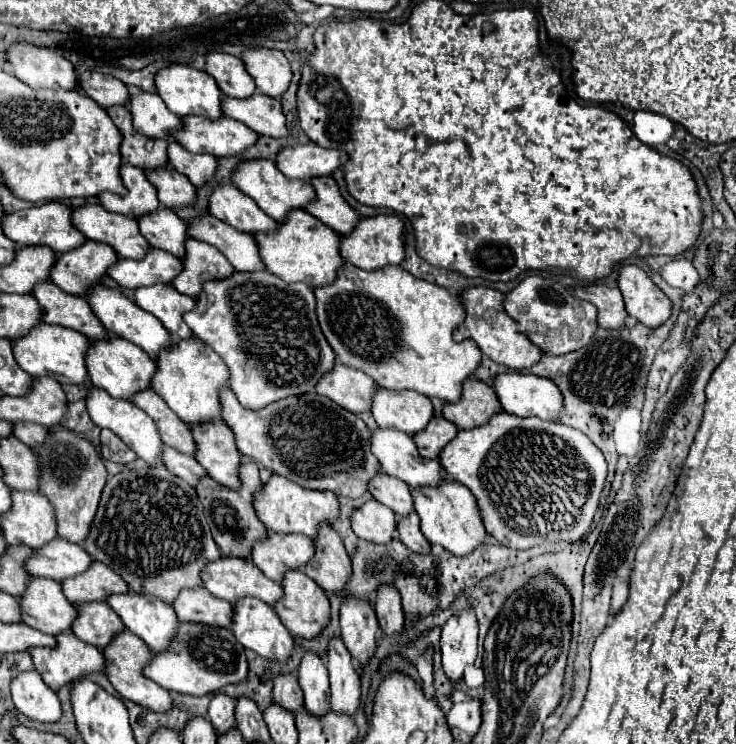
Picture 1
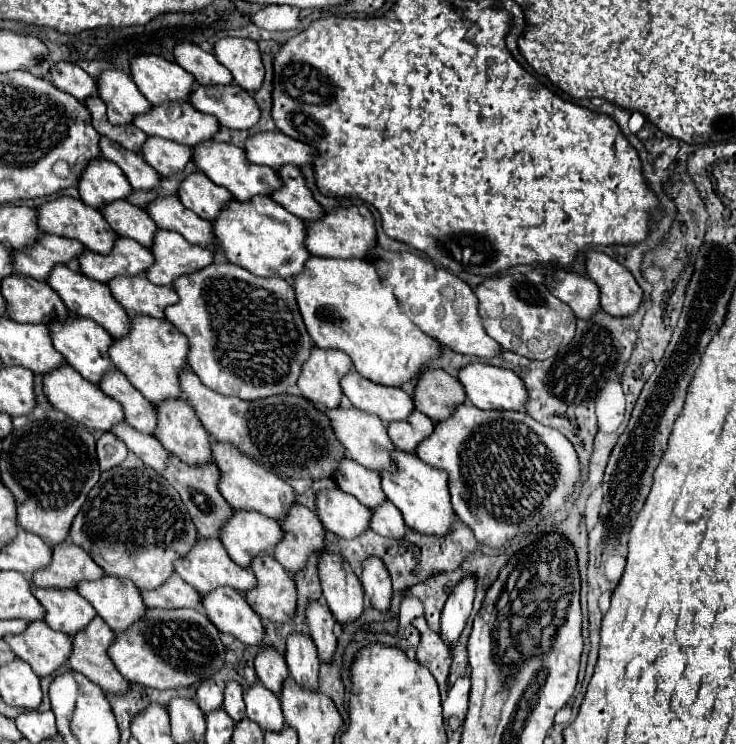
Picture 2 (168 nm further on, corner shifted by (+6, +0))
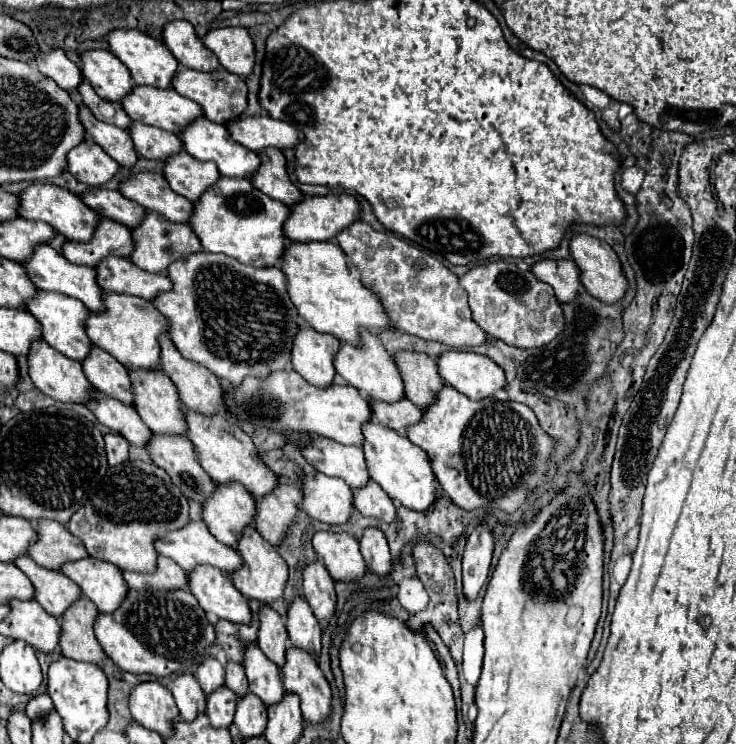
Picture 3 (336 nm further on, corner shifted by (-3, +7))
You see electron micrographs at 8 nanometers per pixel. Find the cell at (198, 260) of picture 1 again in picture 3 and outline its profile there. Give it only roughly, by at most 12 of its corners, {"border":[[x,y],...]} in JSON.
{"border":[[146,210],[132,228],[130,260],[162,272],[200,252],[188,224]]}

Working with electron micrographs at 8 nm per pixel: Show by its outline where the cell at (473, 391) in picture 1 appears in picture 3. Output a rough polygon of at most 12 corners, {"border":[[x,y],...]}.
{"border":[[396,352],[404,398],[418,408],[444,386],[436,360],[420,352]]}

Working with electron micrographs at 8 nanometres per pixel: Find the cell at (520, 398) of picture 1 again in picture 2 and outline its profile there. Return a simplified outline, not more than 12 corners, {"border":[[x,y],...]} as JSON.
{"border":[[471,363],[457,377],[479,409],[523,411],[523,379]]}

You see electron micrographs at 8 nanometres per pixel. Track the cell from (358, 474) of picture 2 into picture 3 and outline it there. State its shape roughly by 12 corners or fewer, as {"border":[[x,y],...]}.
{"border":[[312,438],[300,452],[352,490],[370,480],[358,446]]}

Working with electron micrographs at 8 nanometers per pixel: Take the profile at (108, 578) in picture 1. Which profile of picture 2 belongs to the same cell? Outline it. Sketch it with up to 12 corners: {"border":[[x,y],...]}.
{"border":[[55,545],[33,575],[43,589],[75,589],[105,573],[77,545]]}

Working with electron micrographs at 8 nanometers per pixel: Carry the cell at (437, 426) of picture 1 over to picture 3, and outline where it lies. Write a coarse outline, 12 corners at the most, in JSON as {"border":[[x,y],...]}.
{"border":[[404,398],[398,402],[370,400],[380,424],[404,434],[422,410]]}

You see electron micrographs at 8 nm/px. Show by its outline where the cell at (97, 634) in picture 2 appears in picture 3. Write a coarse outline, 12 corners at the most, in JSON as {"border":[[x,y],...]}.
{"border":[[80,598],[60,624],[64,656],[92,664],[106,658],[92,630],[98,610]]}

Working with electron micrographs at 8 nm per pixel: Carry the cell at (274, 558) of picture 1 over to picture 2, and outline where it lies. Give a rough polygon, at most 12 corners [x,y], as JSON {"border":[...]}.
{"border":[[239,513],[221,543],[241,567],[273,553],[285,531],[261,513]]}

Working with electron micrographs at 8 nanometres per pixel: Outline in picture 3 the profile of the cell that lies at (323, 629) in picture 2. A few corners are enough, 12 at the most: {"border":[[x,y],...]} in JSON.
{"border":[[320,560],[302,570],[304,598],[324,624],[336,608],[334,580]]}

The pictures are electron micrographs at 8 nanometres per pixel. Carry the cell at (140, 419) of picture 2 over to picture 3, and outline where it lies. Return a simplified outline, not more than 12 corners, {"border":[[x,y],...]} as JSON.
{"border":[[92,346],[82,372],[96,390],[132,404],[128,372]]}

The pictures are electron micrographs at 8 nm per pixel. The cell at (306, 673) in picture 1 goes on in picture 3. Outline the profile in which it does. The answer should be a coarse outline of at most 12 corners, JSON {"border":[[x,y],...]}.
{"border":[[302,596],[288,606],[294,646],[320,652],[320,624]]}

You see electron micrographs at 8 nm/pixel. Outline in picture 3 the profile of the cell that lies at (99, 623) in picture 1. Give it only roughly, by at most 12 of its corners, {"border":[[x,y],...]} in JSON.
{"border":[[30,556],[14,564],[34,584],[34,600],[52,616],[82,598],[80,588],[58,570]]}

